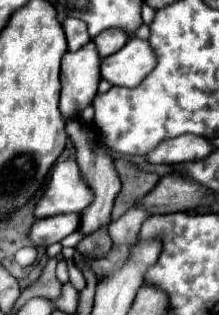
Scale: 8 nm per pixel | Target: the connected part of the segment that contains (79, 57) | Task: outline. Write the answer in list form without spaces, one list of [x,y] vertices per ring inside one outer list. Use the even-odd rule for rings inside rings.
[[[87,42],[79,52],[65,52],[61,62],[61,102],[59,110],[63,118],[75,118],[89,106],[97,94],[99,52],[93,42]]]

